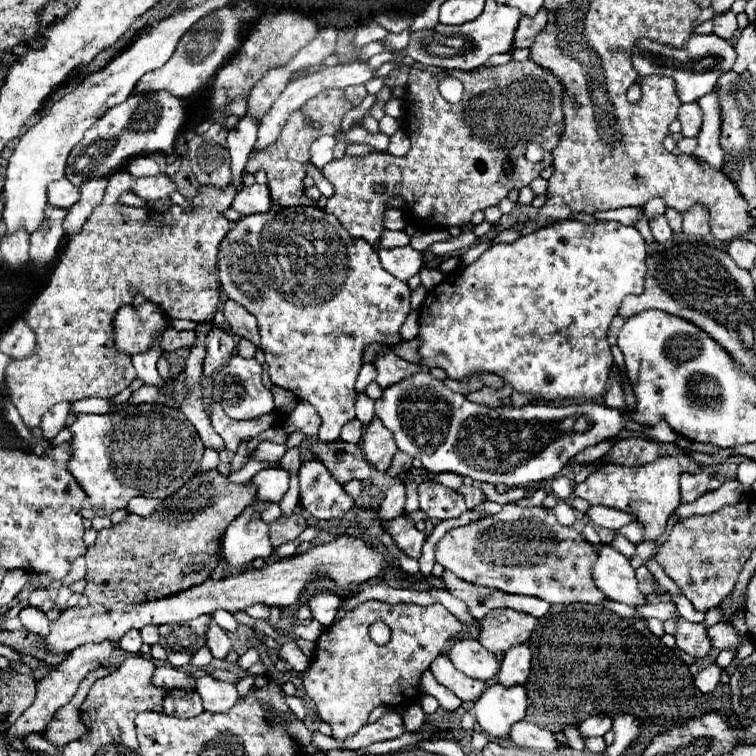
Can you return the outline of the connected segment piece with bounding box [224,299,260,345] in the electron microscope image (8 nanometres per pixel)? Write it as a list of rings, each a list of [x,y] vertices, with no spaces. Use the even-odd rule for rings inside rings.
[[[230,299],[224,303],[224,315],[226,315],[234,335],[250,339],[254,345],[260,345],[260,333],[258,333],[254,315],[250,315],[242,305],[238,305]]]

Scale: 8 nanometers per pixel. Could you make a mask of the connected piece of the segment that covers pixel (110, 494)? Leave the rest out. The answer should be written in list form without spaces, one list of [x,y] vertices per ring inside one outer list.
[[[160,403],[130,405],[108,415],[78,415],[70,431],[72,459],[68,469],[88,493],[82,509],[86,519],[110,517],[136,495],[170,497],[196,473],[204,453],[202,439],[182,411]]]

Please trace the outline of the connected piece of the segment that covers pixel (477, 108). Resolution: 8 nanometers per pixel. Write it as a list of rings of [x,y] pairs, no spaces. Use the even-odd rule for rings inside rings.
[[[510,61],[510,63],[506,63],[506,65],[498,65],[498,67],[482,67],[482,69],[474,69],[474,71],[450,71],[450,73],[444,73],[444,75],[440,75],[440,73],[426,73],[426,71],[420,71],[420,69],[410,69],[410,75],[408,75],[408,83],[406,83],[406,95],[404,95],[404,109],[406,111],[410,111],[412,107],[414,107],[414,127],[402,127],[406,133],[408,133],[408,137],[410,137],[410,141],[412,141],[412,147],[410,147],[410,151],[404,155],[404,157],[394,157],[394,155],[390,155],[390,153],[380,153],[380,151],[372,151],[372,153],[368,153],[368,155],[364,155],[364,157],[342,157],[342,159],[332,159],[328,165],[324,165],[322,167],[322,175],[332,183],[332,187],[334,187],[334,195],[332,197],[328,197],[328,203],[326,203],[326,211],[328,213],[334,213],[338,219],[340,219],[340,223],[346,227],[346,231],[352,235],[352,237],[362,237],[362,239],[366,239],[370,245],[374,245],[374,247],[378,247],[378,241],[380,241],[380,237],[382,237],[382,233],[384,233],[384,211],[388,211],[390,209],[390,201],[394,199],[394,197],[400,197],[400,199],[404,199],[404,213],[408,215],[408,223],[410,225],[414,225],[416,229],[422,229],[422,231],[428,231],[428,229],[438,229],[438,227],[442,227],[442,229],[448,229],[448,227],[464,227],[466,223],[470,223],[470,219],[472,219],[472,213],[474,211],[484,211],[486,207],[492,207],[492,205],[498,205],[500,203],[500,199],[504,199],[512,189],[522,189],[522,187],[526,187],[526,185],[530,185],[530,181],[534,181],[540,173],[542,173],[542,169],[546,169],[546,167],[550,167],[550,159],[552,159],[552,149],[558,145],[558,141],[560,141],[560,135],[562,135],[562,129],[564,129],[564,123],[562,123],[562,107],[560,107],[560,101],[562,101],[562,85],[560,85],[560,81],[550,73],[550,71],[546,71],[546,69],[542,69],[540,65],[536,65],[534,61],[526,61],[526,63],[520,63],[520,61]],[[444,75],[452,75],[452,77],[456,77],[456,79],[460,79],[462,83],[464,83],[464,95],[462,95],[462,101],[458,101],[458,103],[448,103],[442,95],[440,95],[440,91],[438,91],[438,81],[444,77]],[[530,143],[538,143],[542,149],[544,149],[544,157],[542,157],[542,161],[538,161],[538,163],[530,163],[530,161],[526,161],[524,159],[524,153],[526,153],[526,147],[530,145]],[[376,187],[384,187],[384,191],[382,193],[378,193],[376,191]]]

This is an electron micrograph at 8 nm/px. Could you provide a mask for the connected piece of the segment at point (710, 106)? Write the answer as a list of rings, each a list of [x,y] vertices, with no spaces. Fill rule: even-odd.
[[[712,91],[698,99],[698,105],[704,113],[704,125],[698,133],[698,147],[694,151],[694,157],[710,163],[714,169],[722,167],[724,151],[720,145],[722,139],[722,109],[718,103],[718,93]]]

